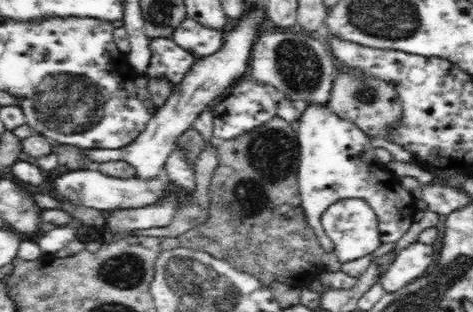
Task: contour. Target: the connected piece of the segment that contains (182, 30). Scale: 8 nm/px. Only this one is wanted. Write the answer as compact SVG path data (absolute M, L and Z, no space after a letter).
M187 18L175 28L171 38L195 58L212 55L220 44L220 34L212 28L199 24L199 21Z

